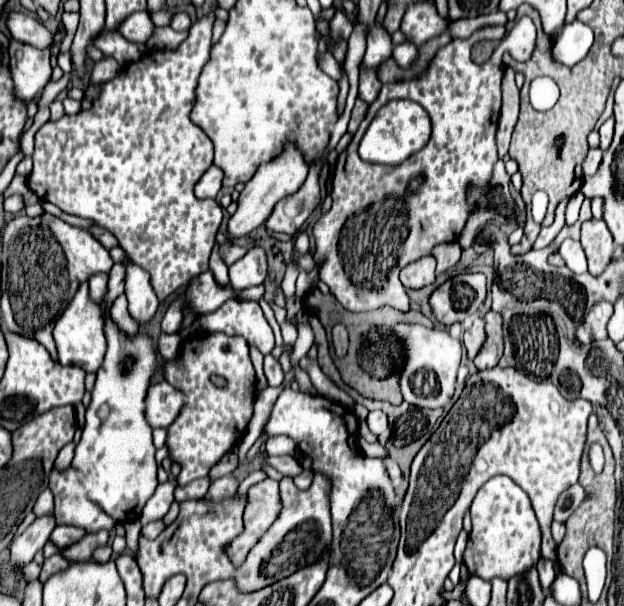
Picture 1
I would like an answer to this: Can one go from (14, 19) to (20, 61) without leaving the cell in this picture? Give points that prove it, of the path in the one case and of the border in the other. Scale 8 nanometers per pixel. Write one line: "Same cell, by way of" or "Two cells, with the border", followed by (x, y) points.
Two cells, with the border (12, 39), (18, 40), (23, 44), (30, 44), (35, 48), (40, 48), (41, 50), (44, 50), (49, 48), (53, 44), (54, 35)

